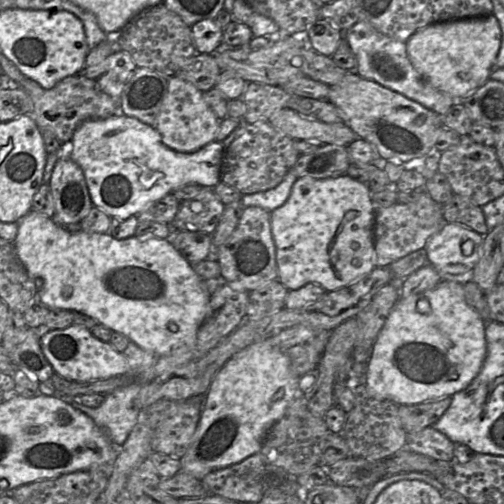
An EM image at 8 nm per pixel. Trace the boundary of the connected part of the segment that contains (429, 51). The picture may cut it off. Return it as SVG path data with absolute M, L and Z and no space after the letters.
M494 15L461 18L430 24L415 32L406 42L406 50L415 70L435 89L455 100L463 100L490 78L501 45L501 28Z

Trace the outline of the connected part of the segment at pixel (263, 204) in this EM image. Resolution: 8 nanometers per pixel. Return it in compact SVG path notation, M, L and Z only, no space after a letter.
M292 167L278 186L263 192L242 195L241 203L243 207L257 206L272 212L287 201L297 178L294 167Z

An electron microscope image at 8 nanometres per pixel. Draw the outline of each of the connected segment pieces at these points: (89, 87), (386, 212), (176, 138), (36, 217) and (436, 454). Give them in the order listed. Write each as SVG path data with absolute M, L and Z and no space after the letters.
M83 75L67 76L51 89L41 87L37 82L27 79L21 87L33 101L31 116L41 130L52 131L62 143L71 141L76 128L90 119L105 119L119 112L119 100L104 93L95 79Z
M425 190L416 202L397 202L389 207L377 208L373 230L376 267L389 266L412 252L424 249L428 240L445 224L447 221L443 216L442 205L434 201Z
M177 75L168 79L167 93L155 123L167 147L180 153L196 152L216 140L219 123L220 120L205 102L202 91Z
M30 210L17 222L17 224L18 232L13 242L17 255L28 274L35 280L39 290L40 301L50 309L76 311L92 317L99 324L109 328L113 332L125 335L131 342L134 342L142 349L155 352L159 356L167 355L178 345L183 344L187 340L192 340L207 318L211 297L208 282L203 280L193 270L190 263L180 255L168 239L132 236L130 238L118 240L108 233L97 234L86 233L84 231L69 232L57 226L50 217L34 210Z
M431 426L409 435L406 448L436 460L454 459L454 442Z

